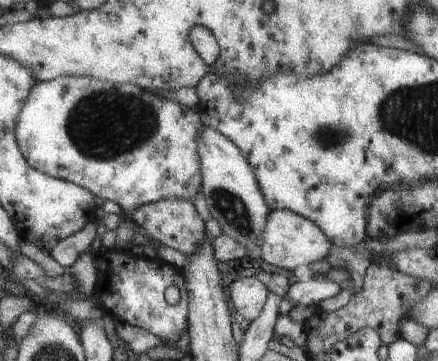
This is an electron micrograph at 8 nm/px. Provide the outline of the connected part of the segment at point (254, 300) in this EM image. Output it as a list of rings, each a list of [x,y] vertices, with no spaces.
[[[241,277],[232,282],[229,294],[238,317],[255,321],[264,310],[269,289],[257,277]]]

